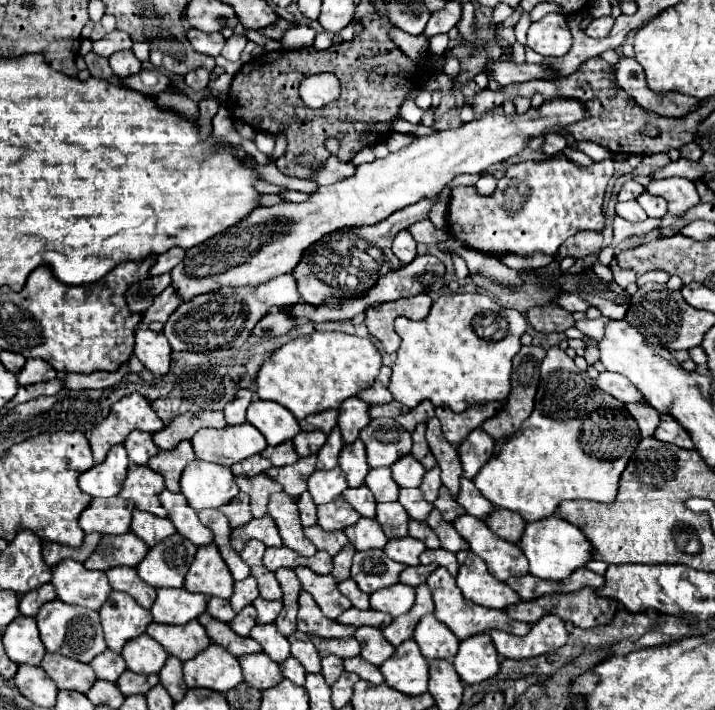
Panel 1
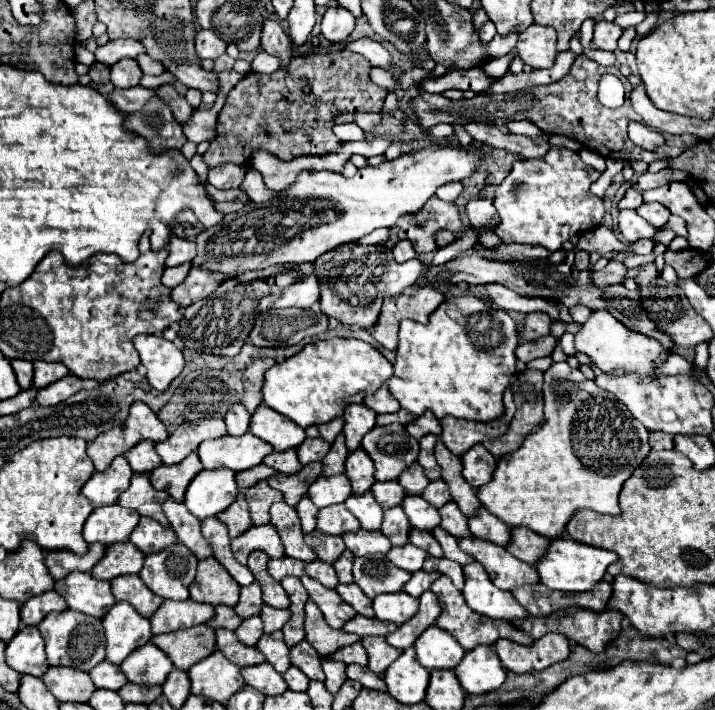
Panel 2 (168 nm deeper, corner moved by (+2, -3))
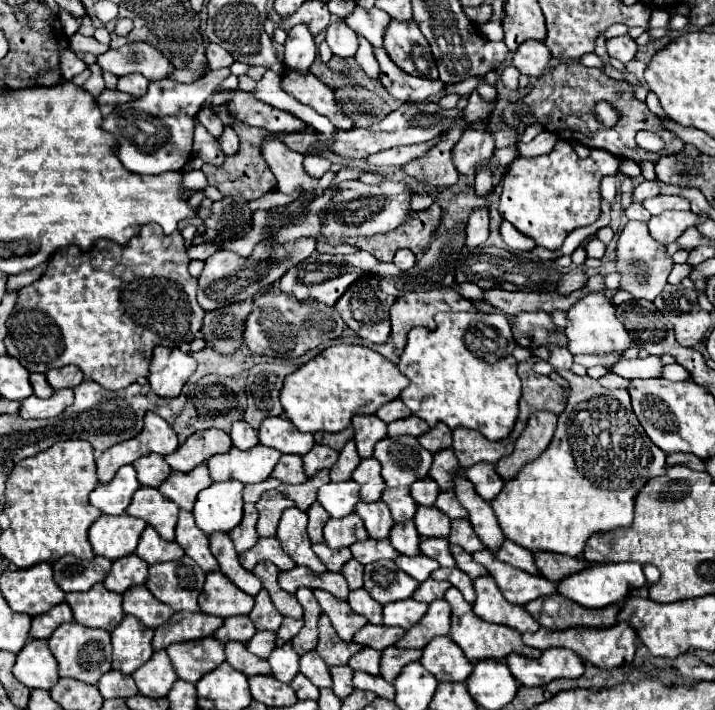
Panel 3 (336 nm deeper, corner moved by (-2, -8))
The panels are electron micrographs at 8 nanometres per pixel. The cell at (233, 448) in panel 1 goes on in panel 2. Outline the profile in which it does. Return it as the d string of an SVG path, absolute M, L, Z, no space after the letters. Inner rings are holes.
M247 432L241 438L223 436L217 440L205 440L197 452L207 470L231 468L233 472L243 472L261 464L263 458L273 452L273 446Z

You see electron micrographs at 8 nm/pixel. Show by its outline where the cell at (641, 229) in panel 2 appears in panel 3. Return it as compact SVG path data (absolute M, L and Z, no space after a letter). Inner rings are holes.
M629 221L617 241L617 271L623 275L621 289L629 291L633 295L633 299L653 301L667 285L667 275L669 275L671 267L673 267L673 261L671 261L671 257L667 257L665 245L657 243L649 235L647 223Z

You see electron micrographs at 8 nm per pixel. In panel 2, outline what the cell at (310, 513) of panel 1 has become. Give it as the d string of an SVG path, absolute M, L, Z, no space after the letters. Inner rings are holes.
M303 496L301 502L297 504L297 512L299 512L299 518L301 518L301 526L303 526L303 532L309 534L315 530L315 522L317 522L317 506L309 500L309 496Z

